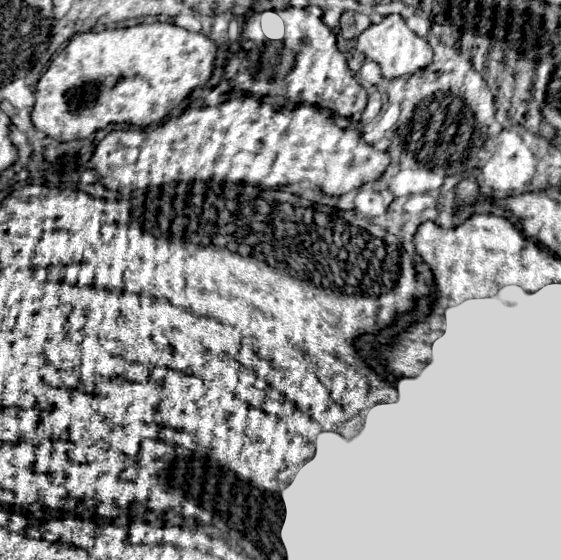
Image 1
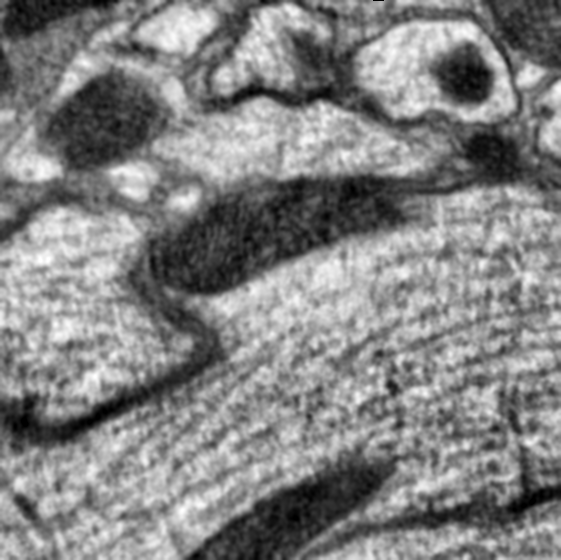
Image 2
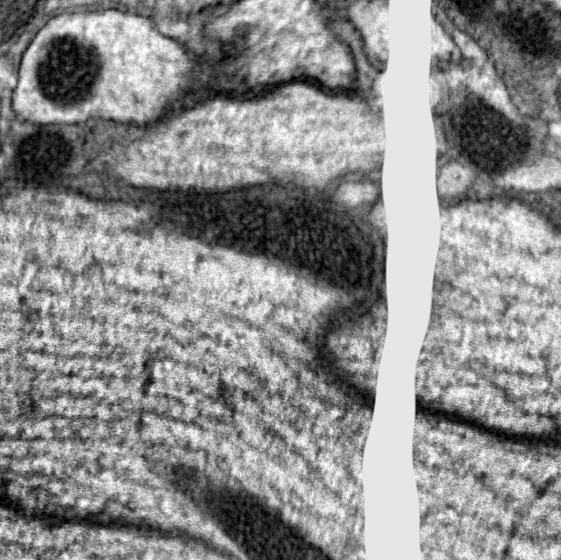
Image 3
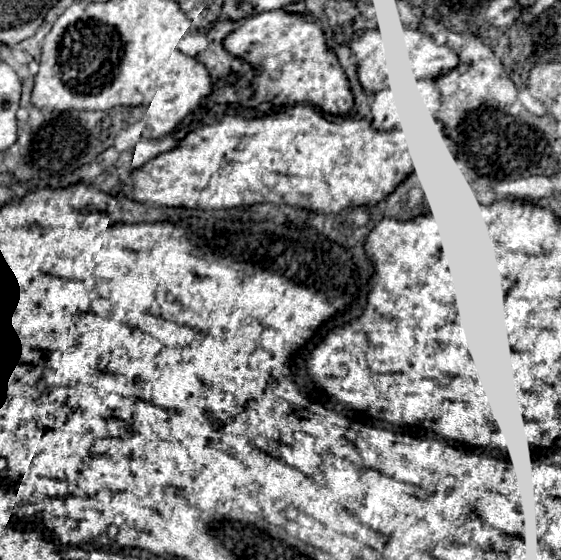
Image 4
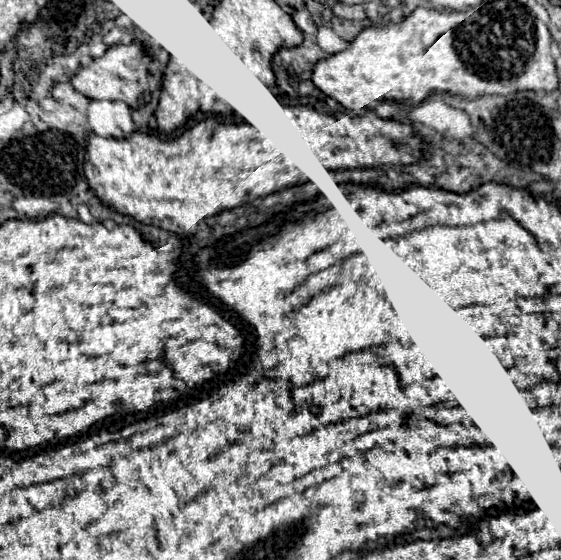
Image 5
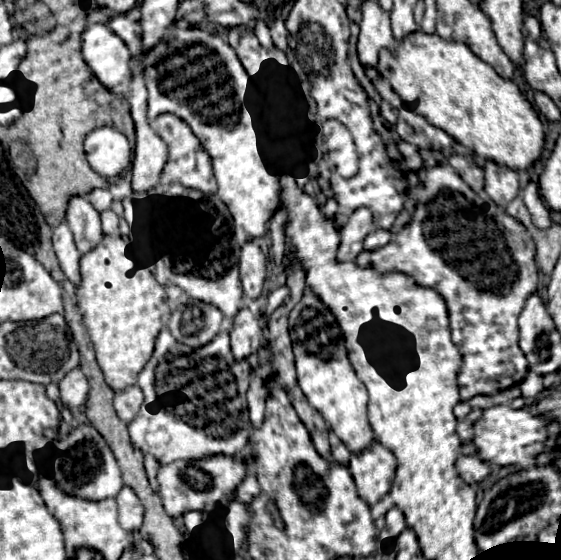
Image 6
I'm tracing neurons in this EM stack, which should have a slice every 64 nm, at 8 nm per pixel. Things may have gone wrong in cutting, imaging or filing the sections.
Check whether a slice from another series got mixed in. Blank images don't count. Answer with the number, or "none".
6

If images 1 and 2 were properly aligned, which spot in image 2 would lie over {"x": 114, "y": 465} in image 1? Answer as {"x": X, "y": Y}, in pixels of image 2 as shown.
{"x": 443, "y": 458}

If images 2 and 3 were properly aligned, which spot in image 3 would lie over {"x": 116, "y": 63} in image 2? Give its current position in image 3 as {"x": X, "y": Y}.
{"x": 463, "y": 75}

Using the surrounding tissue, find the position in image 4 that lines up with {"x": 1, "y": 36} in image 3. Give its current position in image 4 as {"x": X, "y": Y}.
{"x": 24, "y": 19}

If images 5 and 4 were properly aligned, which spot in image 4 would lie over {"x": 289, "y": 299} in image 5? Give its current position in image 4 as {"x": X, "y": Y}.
{"x": 247, "y": 325}

